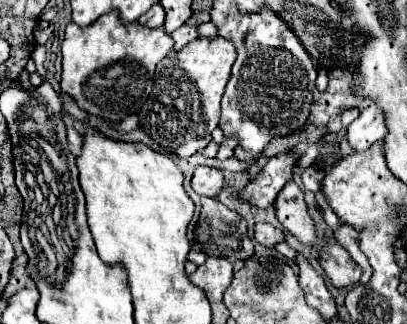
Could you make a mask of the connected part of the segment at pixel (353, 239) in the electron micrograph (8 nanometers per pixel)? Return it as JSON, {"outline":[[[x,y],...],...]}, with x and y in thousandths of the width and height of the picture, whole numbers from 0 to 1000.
{"outline":[[[840,688],[826,713],[821,713],[821,731],[826,731],[826,744],[865,787],[865,799],[889,824],[889,855],[885,855],[885,867],[880,873],[899,873],[904,861],[909,861],[909,849],[914,849],[914,830],[909,830],[909,812],[904,812],[904,799],[894,793],[894,781],[885,775],[885,762],[880,762],[880,719],[860,701],[860,694],[850,694],[850,688]]]}

